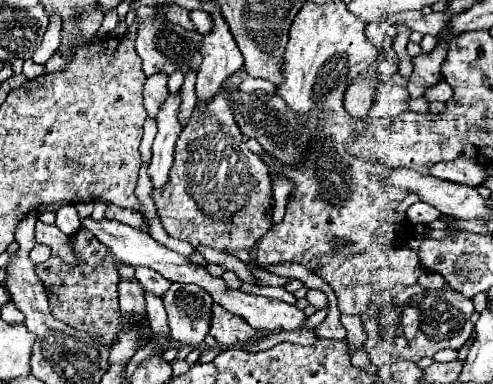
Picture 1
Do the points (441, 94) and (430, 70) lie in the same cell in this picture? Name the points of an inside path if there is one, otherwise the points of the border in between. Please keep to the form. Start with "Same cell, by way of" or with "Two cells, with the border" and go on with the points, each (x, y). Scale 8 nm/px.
Two cells, with the border (423, 96), (424, 92), (430, 86), (433, 86), (434, 84), (436, 84), (436, 82), (439, 82), (441, 79)

